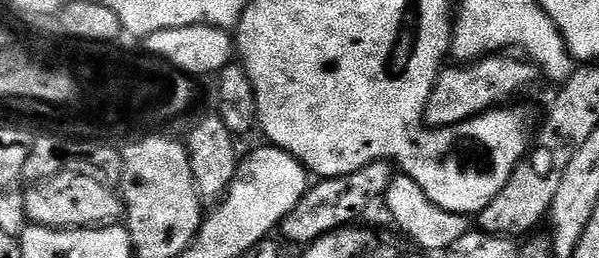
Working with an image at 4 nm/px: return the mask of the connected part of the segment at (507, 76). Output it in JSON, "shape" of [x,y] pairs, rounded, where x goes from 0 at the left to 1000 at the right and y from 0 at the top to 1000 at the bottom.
{"shape":[[[830,209],[825,217],[808,217],[801,233],[770,244],[766,256],[743,260],[733,302],[725,318],[725,349],[718,349],[718,380],[711,395],[708,430],[708,481],[723,496],[743,496],[753,481],[763,481],[773,465],[783,465],[788,450],[803,450],[823,411],[835,411],[843,399],[846,372],[855,372],[860,357],[868,357],[873,341],[881,341],[898,298],[896,252],[870,225],[861,209]]]}

